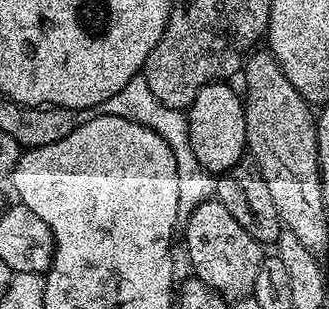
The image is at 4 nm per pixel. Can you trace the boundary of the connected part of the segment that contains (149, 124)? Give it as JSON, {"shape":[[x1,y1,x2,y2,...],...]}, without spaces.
{"shape":[[145,74,134,75,132,81,128,81,128,85,124,85,124,89,120,89,120,93,113,95,104,105,104,111,108,115,124,117,128,121,136,121,140,125,152,129,160,137,164,137,164,141,168,141,168,149,172,149,172,153,176,157,178,176,180,177,179,220,189,219,201,203,207,203,210,199,215,198,215,176,208,169,204,169,204,165,200,165,200,161,196,161,196,153,192,153,190,120,187,112,185,110,177,111,161,103,156,97,156,93,152,93,152,89,148,89]]}

